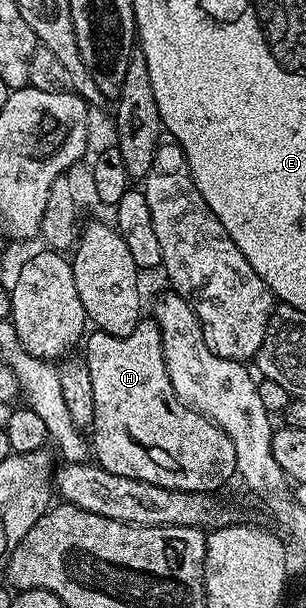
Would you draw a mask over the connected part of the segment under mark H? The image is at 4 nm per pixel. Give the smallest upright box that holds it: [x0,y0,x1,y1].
[85,319,236,494]

